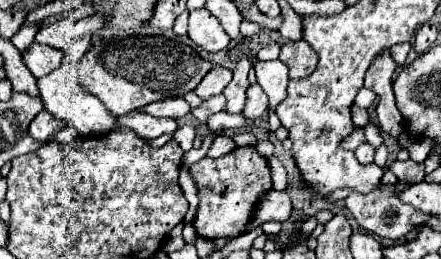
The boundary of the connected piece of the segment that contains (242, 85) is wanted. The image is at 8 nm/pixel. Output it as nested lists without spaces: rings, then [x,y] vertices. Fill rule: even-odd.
[[[242,58],[238,62],[238,66],[234,68],[234,78],[230,80],[230,84],[224,88],[224,96],[226,96],[226,112],[230,114],[238,114],[244,108],[244,100],[246,100],[246,90],[248,90],[248,72],[252,68],[252,62],[248,58]]]

